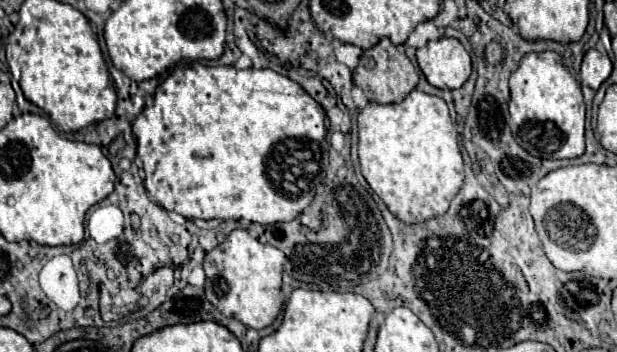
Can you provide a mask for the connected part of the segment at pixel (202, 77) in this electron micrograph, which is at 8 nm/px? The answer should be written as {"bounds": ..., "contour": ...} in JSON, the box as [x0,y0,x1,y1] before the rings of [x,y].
{"bounds":[132,63,328,225],"contour":[[[194,63],[192,67],[176,67],[172,75],[156,89],[152,107],[146,107],[134,121],[132,131],[138,139],[138,157],[142,159],[142,169],[146,173],[144,185],[150,195],[160,207],[166,211],[180,213],[188,219],[246,219],[260,225],[274,225],[282,221],[292,221],[298,217],[312,201],[312,185],[316,181],[322,183],[324,179],[324,165],[328,165],[328,127],[326,127],[326,113],[324,109],[292,79],[272,71],[272,69],[234,69],[234,66],[208,66]]]}

